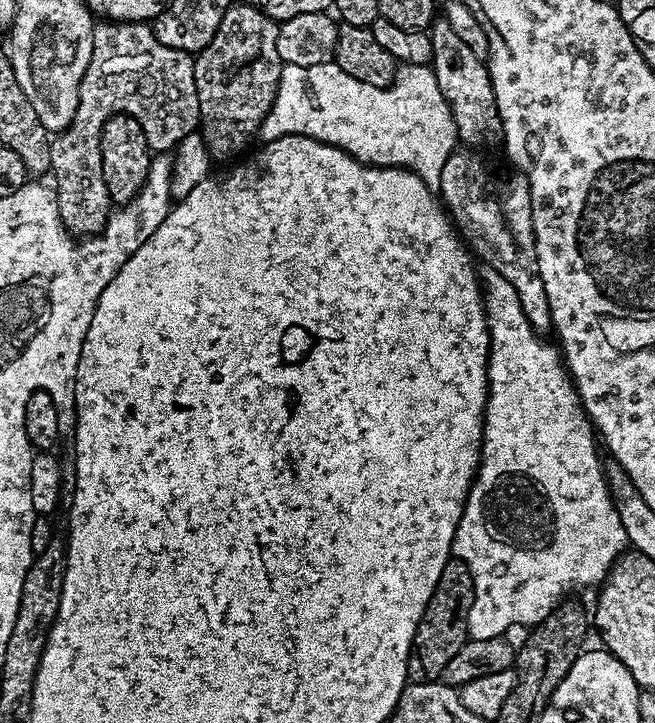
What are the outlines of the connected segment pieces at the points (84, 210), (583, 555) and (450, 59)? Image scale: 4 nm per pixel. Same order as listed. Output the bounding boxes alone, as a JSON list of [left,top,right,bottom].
[[50,21,201,238],[452,266,629,640],[430,18,496,140]]

